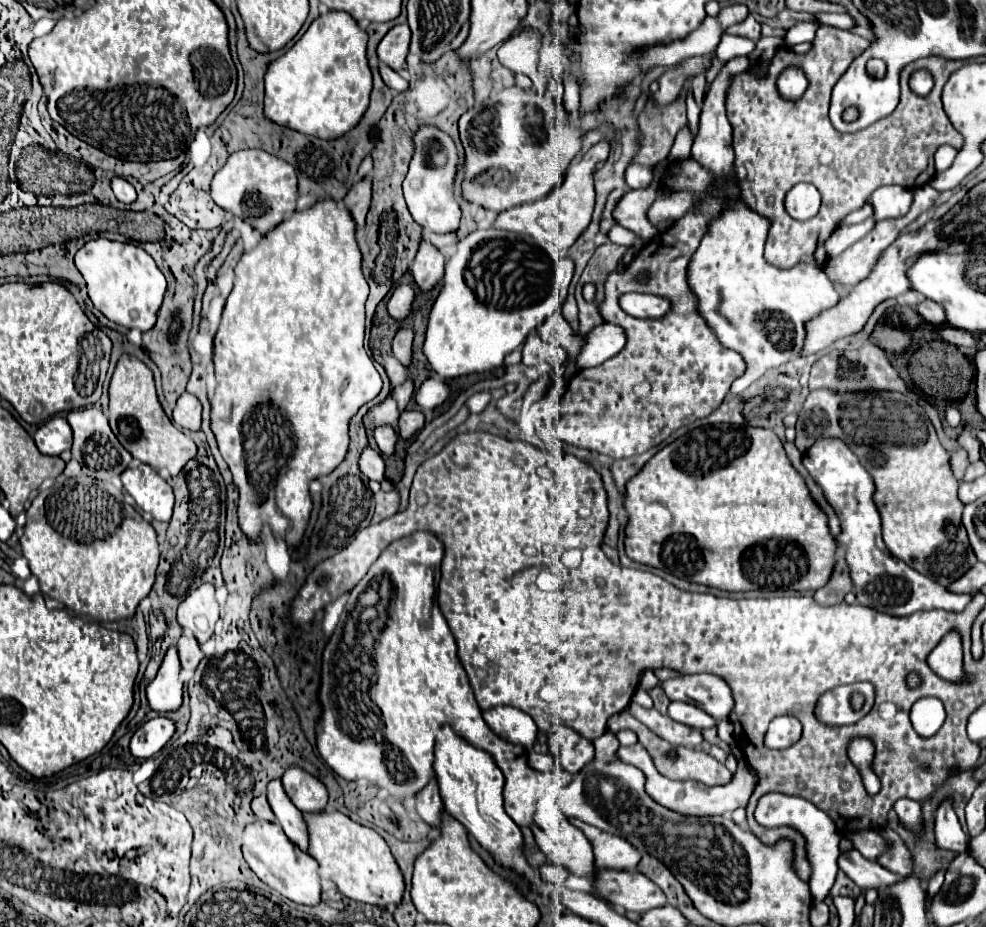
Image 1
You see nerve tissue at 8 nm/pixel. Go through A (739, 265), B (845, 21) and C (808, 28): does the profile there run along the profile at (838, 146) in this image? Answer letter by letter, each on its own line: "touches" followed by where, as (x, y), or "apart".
A: touches (740, 187)
B: touches (835, 26)
C: touches (815, 32)

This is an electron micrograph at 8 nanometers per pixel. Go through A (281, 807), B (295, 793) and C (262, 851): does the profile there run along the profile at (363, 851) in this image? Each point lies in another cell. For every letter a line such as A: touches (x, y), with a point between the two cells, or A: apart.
A: touches (307, 831)
B: touches (315, 813)
C: touches (318, 867)

